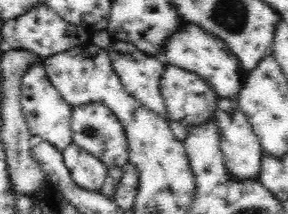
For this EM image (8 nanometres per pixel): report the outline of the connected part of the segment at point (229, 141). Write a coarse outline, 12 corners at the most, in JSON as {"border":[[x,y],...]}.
{"border":[[219,98],[215,119],[228,171],[252,180],[264,153],[236,99]]}

